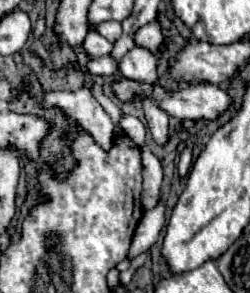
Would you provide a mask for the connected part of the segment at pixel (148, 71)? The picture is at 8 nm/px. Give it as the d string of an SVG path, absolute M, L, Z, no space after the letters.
M134 46L122 60L120 60L120 72L130 80L142 80L154 84L158 80L156 74L156 62L158 56L142 46Z

